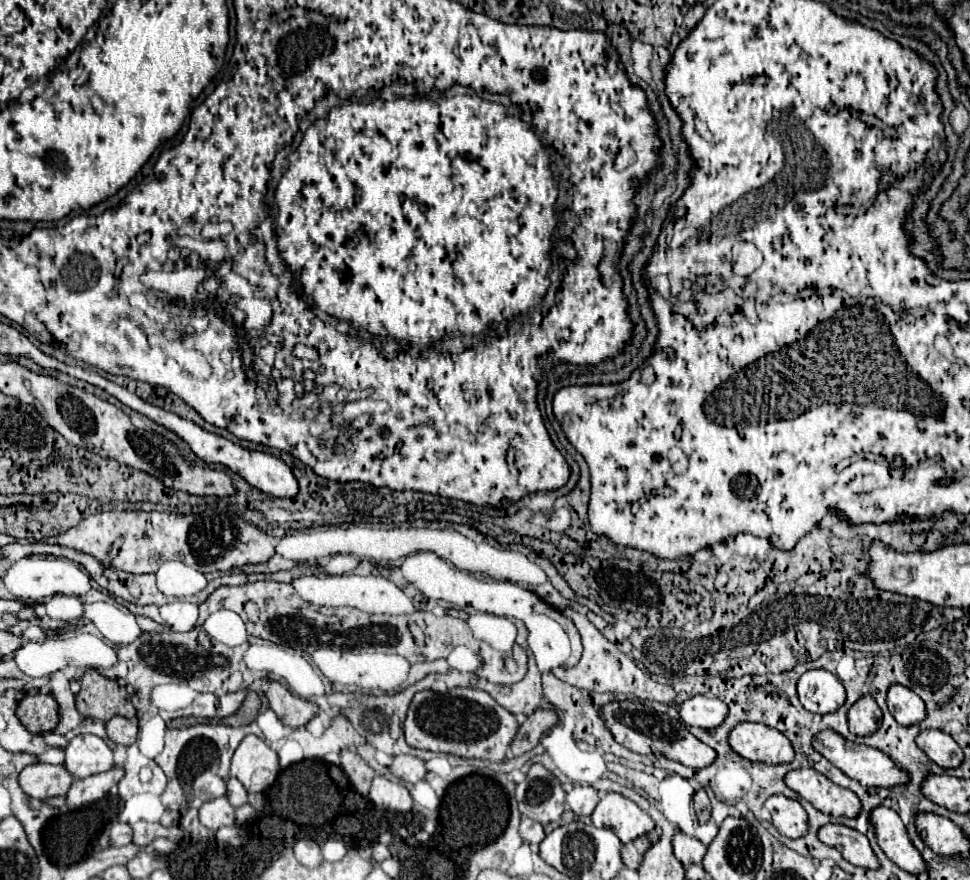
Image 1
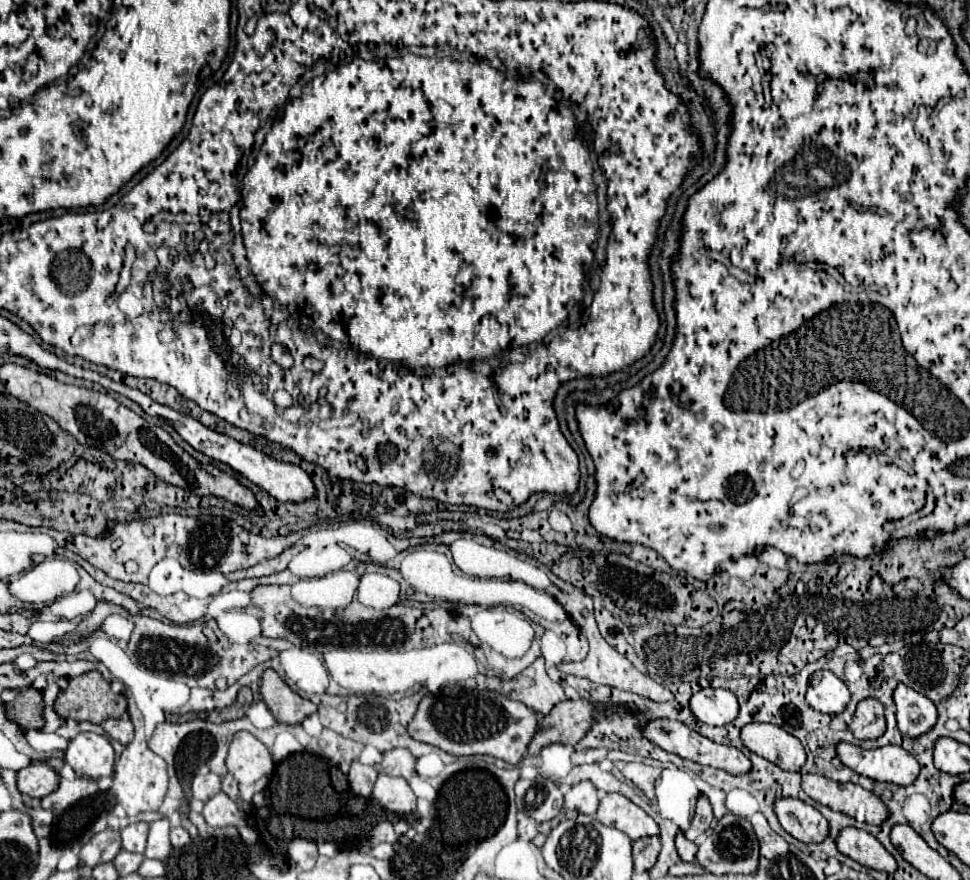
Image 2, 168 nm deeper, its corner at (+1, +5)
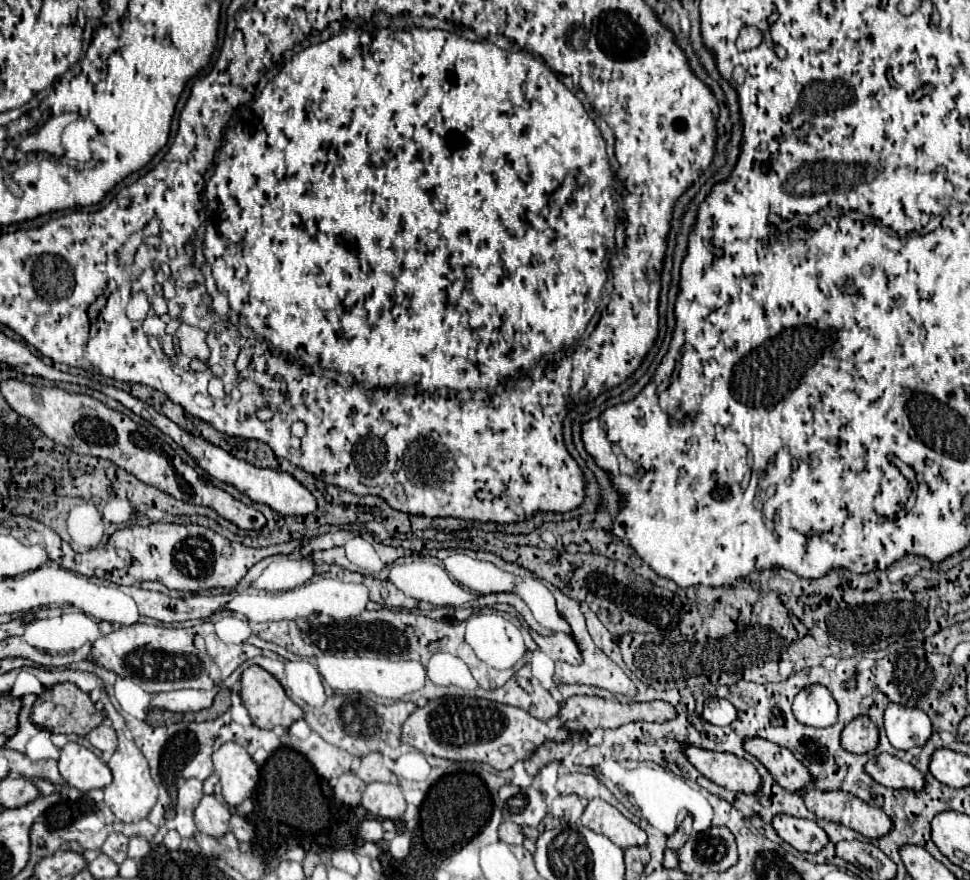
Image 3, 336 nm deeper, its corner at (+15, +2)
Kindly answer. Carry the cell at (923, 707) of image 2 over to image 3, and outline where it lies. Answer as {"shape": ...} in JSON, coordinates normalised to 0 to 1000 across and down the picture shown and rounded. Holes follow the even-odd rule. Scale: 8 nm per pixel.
{"shape":[[[916,800],[912,807],[912,832],[921,850],[937,852],[956,843],[960,818],[949,805]]]}

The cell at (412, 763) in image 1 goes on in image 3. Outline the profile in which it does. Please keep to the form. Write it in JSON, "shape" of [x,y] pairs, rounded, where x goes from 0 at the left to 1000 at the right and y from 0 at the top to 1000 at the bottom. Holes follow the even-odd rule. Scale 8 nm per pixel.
{"shape":[[[382,855],[378,859],[372,861],[372,870],[368,875],[368,882],[374,889],[403,889],[405,886],[405,877],[399,873],[395,857],[391,855]]]}

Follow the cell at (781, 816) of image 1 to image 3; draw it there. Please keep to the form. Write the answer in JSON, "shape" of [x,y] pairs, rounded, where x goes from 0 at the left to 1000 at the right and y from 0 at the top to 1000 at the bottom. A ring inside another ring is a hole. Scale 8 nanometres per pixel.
{"shape":[[[801,925],[797,930],[797,941],[811,959],[824,968],[844,968],[855,957],[851,943],[838,932]]]}

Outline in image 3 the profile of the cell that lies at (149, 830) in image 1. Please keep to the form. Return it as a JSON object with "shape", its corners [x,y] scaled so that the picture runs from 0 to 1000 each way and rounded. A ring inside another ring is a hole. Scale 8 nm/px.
{"shape":[[[116,945],[112,948],[112,952],[106,959],[106,970],[110,970],[114,977],[119,977],[121,982],[125,982],[131,975],[131,957],[133,952],[125,945]]]}

